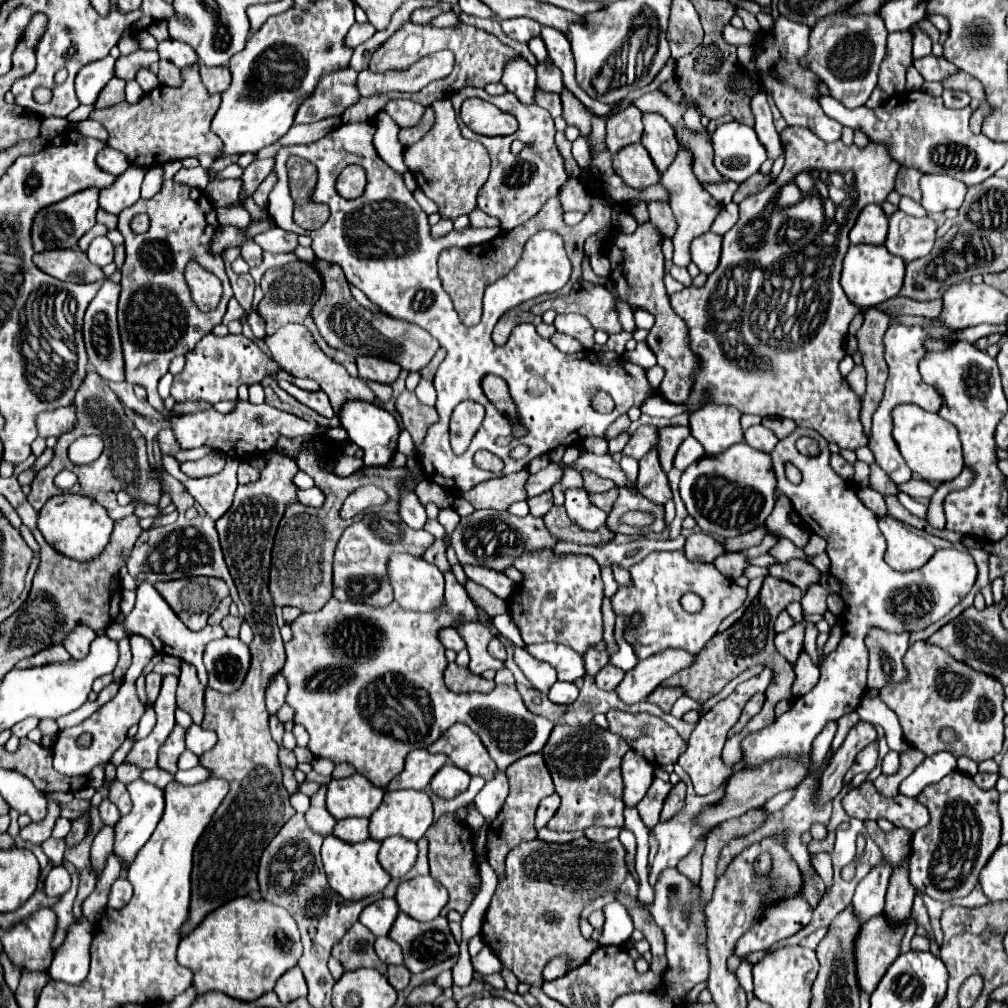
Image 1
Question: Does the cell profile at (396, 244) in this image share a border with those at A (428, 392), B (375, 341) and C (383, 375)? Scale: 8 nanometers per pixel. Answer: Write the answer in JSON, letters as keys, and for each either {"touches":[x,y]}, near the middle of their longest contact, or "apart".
{"A":{"touches":[435,392]},"B":{"touches":[413,323]},"C":"apart"}

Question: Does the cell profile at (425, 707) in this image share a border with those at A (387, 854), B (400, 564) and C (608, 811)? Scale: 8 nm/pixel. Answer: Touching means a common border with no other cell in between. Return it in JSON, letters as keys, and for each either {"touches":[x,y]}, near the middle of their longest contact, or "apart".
{"A":"apart","B":{"touches":[426,612]},"C":{"touches":[549,738]}}

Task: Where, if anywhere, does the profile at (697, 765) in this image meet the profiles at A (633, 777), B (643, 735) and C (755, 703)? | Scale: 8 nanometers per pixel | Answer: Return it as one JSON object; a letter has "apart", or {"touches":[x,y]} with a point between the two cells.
{"A":"apart","B":{"touches":[683,752]},"C":{"touches":[741,712]}}

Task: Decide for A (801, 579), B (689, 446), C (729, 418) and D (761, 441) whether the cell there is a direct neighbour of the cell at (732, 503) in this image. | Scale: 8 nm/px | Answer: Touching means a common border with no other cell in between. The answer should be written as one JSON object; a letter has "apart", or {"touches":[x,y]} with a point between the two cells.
{"A":"apart","B":{"touches":[693,462]},"C":{"touches":[725,450]},"D":{"touches":[755,448]}}

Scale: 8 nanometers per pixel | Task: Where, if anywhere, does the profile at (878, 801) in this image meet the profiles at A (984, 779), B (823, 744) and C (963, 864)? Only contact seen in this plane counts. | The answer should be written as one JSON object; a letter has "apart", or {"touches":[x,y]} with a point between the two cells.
{"A":"apart","B":"apart","C":{"touches":[928,814]}}

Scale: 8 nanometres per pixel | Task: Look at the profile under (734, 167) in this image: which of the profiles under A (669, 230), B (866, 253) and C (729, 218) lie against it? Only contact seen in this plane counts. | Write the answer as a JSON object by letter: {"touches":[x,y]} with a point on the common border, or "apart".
{"A":"apart","B":"apart","C":"apart"}

